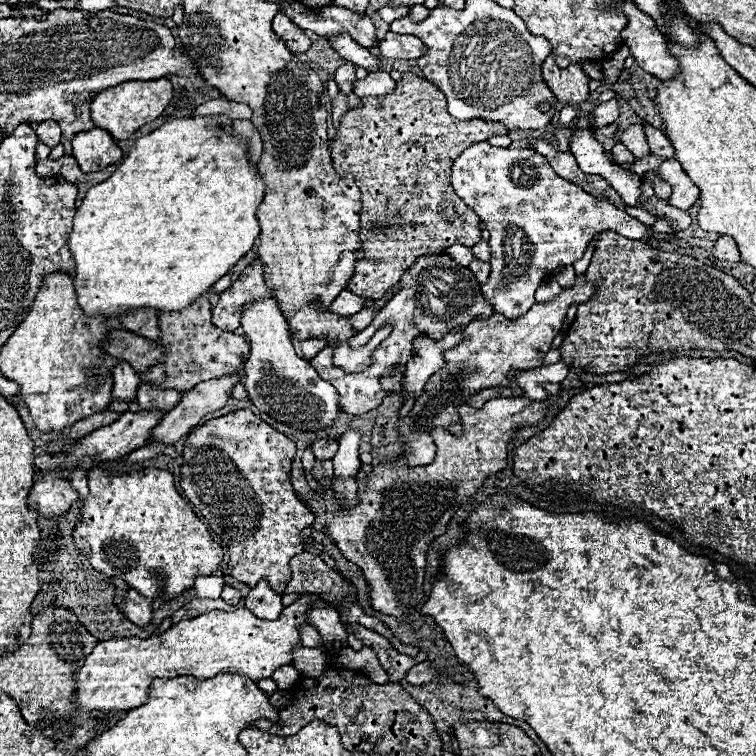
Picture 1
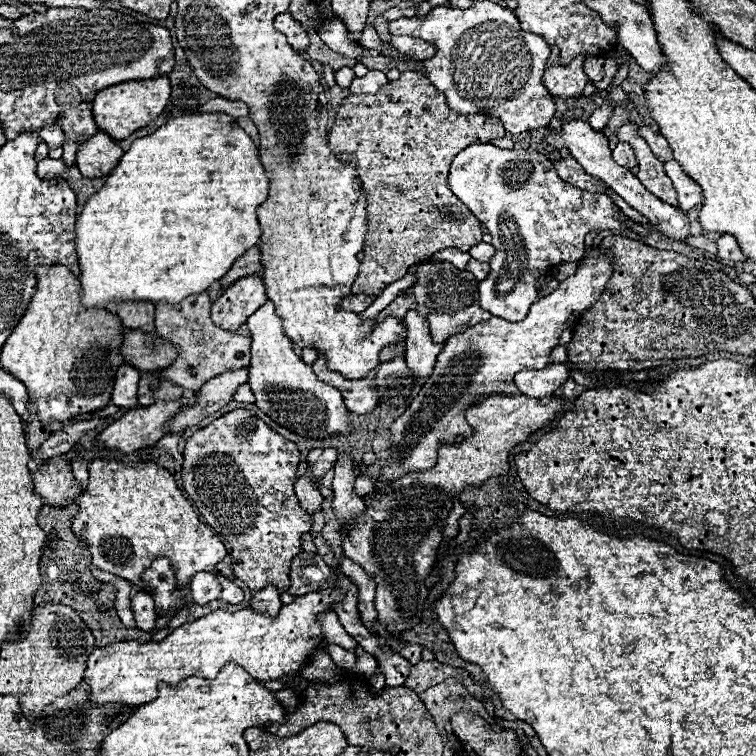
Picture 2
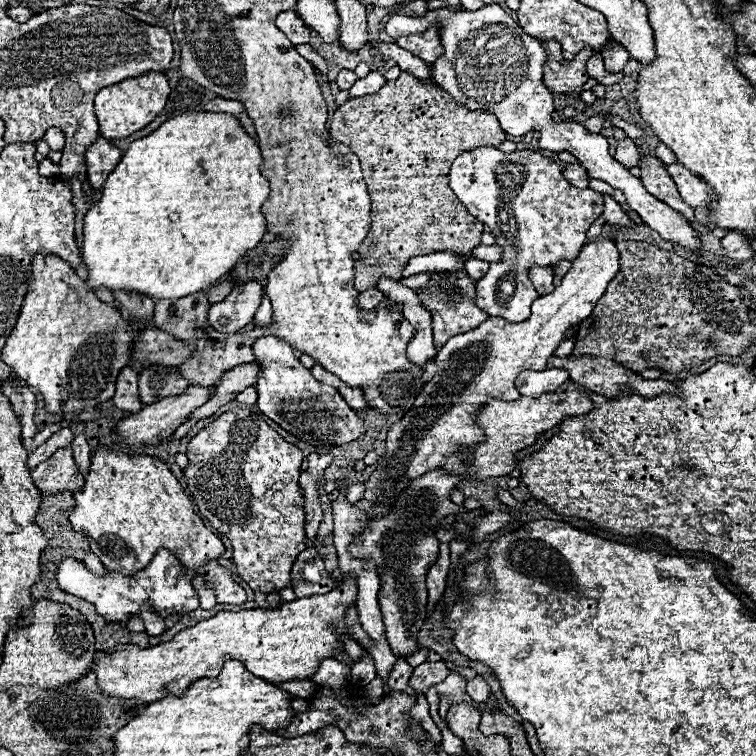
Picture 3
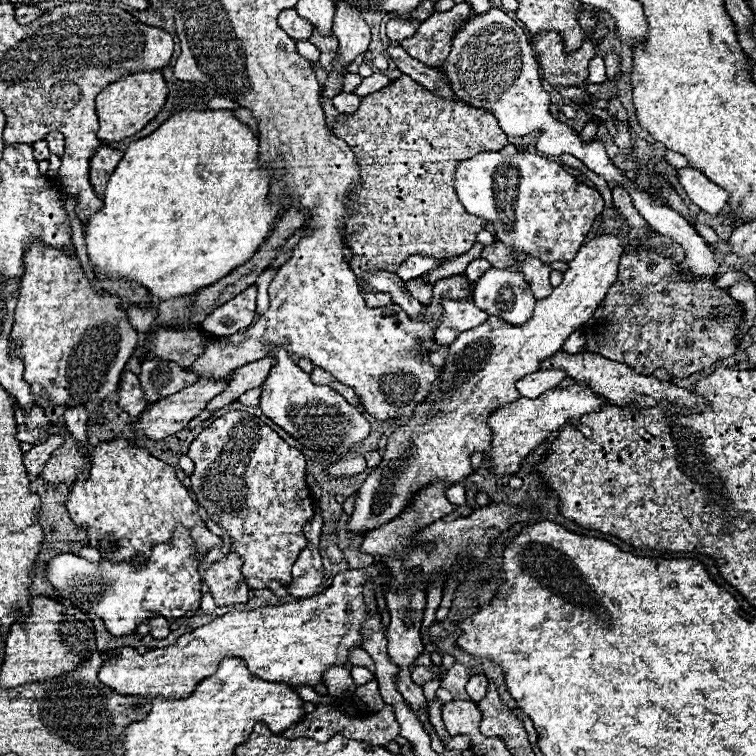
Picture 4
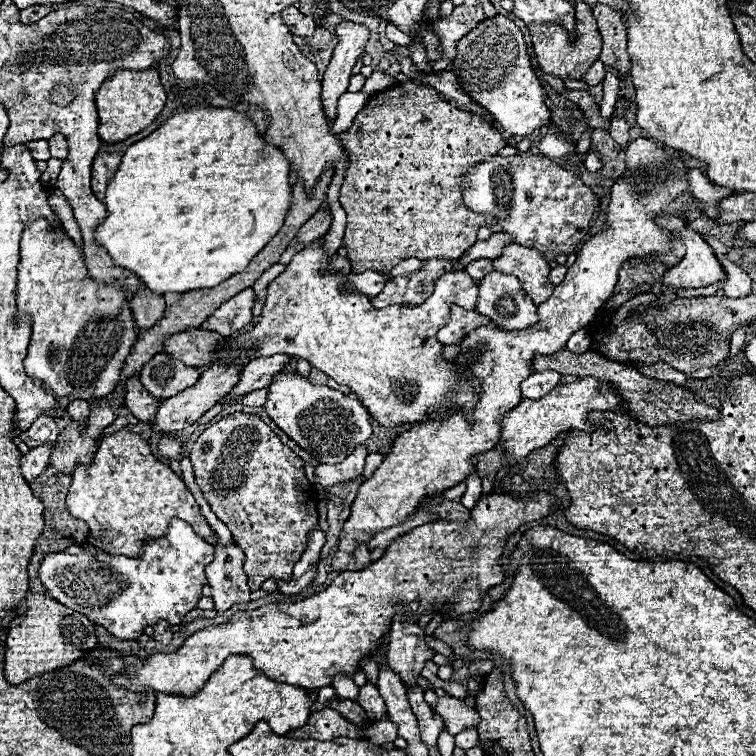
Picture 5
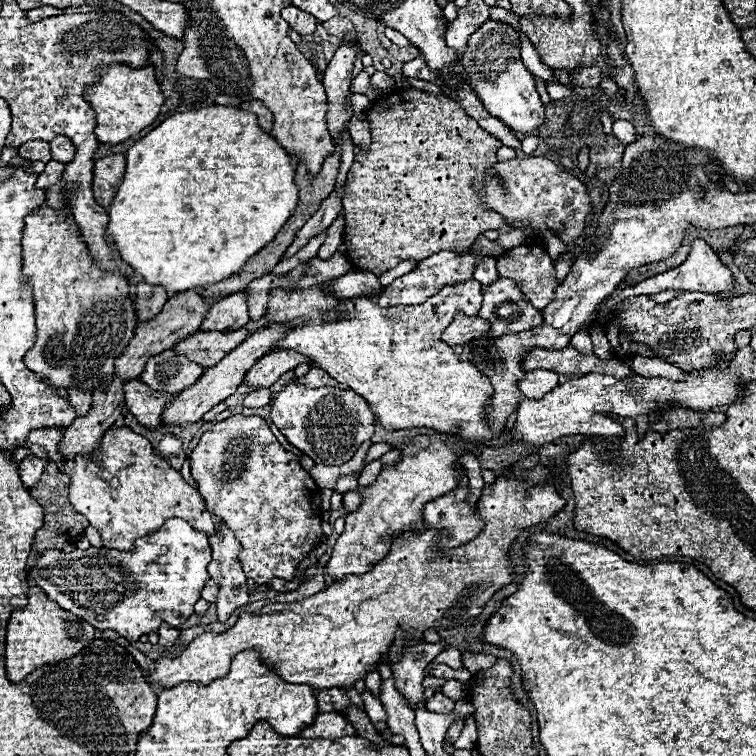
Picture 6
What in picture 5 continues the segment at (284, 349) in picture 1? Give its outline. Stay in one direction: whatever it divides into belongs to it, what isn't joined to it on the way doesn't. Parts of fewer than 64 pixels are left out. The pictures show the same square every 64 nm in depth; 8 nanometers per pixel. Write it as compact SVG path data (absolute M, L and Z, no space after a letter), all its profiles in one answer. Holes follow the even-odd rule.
M274 264L270 270L266 270L266 272L256 280L256 284L254 284L252 288L254 288L254 292L256 292L256 298L258 298L258 300L262 300L262 302L266 300L266 288L268 288L268 284L278 276L278 272L280 272L282 268L284 268L282 264ZM288 368L274 374L268 386L264 410L300 448L324 464L342 462L348 454L352 454L354 446L360 446L372 436L370 416L358 396L346 396L328 386L312 386L306 376L290 372Z

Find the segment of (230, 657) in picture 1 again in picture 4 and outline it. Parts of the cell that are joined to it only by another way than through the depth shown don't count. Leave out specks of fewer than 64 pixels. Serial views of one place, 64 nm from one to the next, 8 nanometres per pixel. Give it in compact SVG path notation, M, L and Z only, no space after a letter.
M376 564L370 566L370 568L366 568L366 570L344 570L344 572L340 572L340 574L334 576L334 582L332 582L330 588L326 588L324 592L320 592L320 594L316 594L316 596L310 596L310 598L304 598L304 600L296 600L296 602L288 602L288 604L282 604L282 606L262 606L262 608L256 608L256 610L250 610L250 612L236 612L236 610L232 610L232 612L228 612L228 614L224 614L224 616L220 616L220 618L216 618L216 620L212 620L210 624L204 624L204 626L200 626L200 628L196 628L196 630L192 630L192 632L186 632L184 636L180 636L180 638L176 640L176 644L172 644L172 646L168 646L168 648L156 648L156 650L148 650L146 654L140 654L138 650L134 650L134 648L130 648L130 646L124 646L124 648L118 650L118 654L116 654L114 658L106 660L106 664L98 670L98 678L100 678L100 682L102 682L104 686L108 686L110 690L116 690L116 692L120 692L120 694L124 694L124 696L186 698L188 692L198 686L198 682L202 682L204 678L212 676L212 674L218 670L218 664L220 664L224 658L234 656L234 658L242 658L242 660L246 662L248 670L254 672L254 676L258 676L258 678L262 678L262 680L268 680L268 682L284 682L284 684L290 684L290 686L300 686L300 684L316 686L316 684L322 682L322 680L320 680L320 678L322 678L322 672L324 672L328 666L344 666L344 664L348 664L350 648L362 646L362 640L364 640L364 638L362 638L362 634L360 634L360 626L362 626L362 618L366 618L366 606L364 606L364 600L362 600L362 584L366 584L366 580L372 578L376 596L384 594L384 592L388 590L388 580L390 580L390 578L388 578L388 574L382 574L382 570L386 570L386 568L380 568L380 566L376 566Z

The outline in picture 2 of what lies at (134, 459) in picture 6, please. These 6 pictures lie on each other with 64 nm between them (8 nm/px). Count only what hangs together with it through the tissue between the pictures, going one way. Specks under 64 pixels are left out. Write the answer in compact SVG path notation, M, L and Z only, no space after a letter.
M96 458L90 464L90 484L86 492L78 496L78 506L80 510L72 520L72 530L80 540L86 542L92 554L92 564L98 570L116 574L138 588L146 588L146 584L142 582L142 574L150 568L150 564L156 558L168 558L172 564L176 584L184 586L190 584L190 578L196 572L210 572L210 568L226 556L224 544L214 536L214 532L208 526L204 526L198 520L192 504L178 490L174 476L154 462L120 464Z

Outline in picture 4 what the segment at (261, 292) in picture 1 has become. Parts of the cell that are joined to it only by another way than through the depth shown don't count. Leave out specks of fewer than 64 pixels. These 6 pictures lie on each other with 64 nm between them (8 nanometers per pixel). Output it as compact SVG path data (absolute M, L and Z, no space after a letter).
M252 284L226 304L214 308L200 326L202 330L212 332L216 336L230 336L252 324L256 314L254 310L256 310L256 286Z

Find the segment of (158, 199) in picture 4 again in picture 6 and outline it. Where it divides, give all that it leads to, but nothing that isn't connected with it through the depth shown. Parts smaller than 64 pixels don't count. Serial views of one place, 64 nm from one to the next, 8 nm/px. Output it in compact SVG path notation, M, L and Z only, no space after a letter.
M208 106L202 110L192 110L192 112L182 112L166 118L158 128L148 132L142 140L138 140L128 152L126 152L126 168L124 176L118 184L118 190L114 194L114 200L110 204L110 222L106 226L106 242L112 240L112 246L120 254L120 260L124 260L128 266L138 272L146 284L150 286L162 286L170 292L182 292L182 290L192 290L196 286L212 286L224 280L226 276L232 276L234 272L240 272L240 268L246 264L254 252L264 248L274 236L280 232L280 228L286 224L286 220L292 216L296 204L298 204L298 188L294 184L294 168L290 164L290 154L284 152L284 148L274 142L274 138L264 132L258 122L256 114L244 112L238 108L228 108L228 106Z

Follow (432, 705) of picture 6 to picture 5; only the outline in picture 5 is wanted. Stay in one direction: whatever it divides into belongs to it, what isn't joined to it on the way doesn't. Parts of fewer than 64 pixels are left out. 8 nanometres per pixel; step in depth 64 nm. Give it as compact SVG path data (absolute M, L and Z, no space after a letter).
M440 696L436 712L444 718L448 732L454 736L462 730L476 728L480 724L480 714L476 712L476 708L468 708L460 698Z

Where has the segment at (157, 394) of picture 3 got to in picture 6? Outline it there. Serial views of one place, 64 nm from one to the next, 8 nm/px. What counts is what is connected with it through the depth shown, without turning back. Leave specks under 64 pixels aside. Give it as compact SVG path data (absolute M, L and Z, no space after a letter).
M164 350L146 362L140 380L150 384L150 388L156 392L168 392L176 396L178 392L196 384L202 372L202 366L186 360L184 356L176 356L172 350Z

